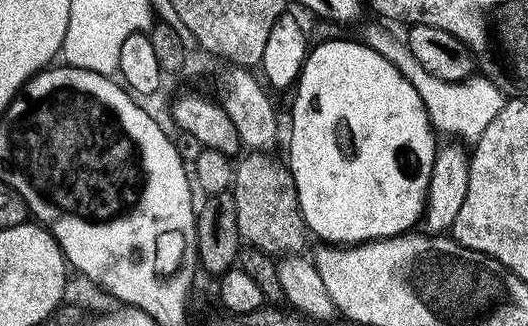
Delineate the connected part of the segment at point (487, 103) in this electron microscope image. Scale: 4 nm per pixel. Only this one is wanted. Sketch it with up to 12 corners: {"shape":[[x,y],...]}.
{"shape":[[380,26],[364,41],[420,92],[435,131],[477,140],[504,95],[489,78],[445,82]]}

